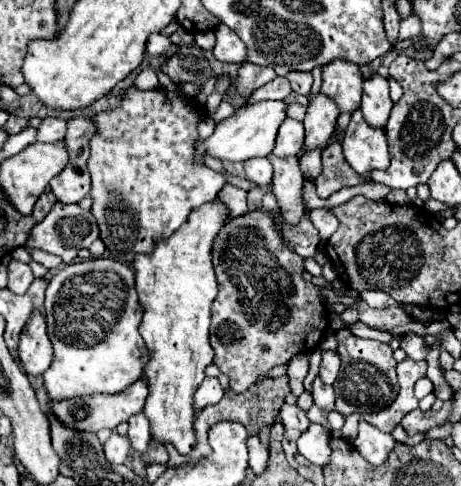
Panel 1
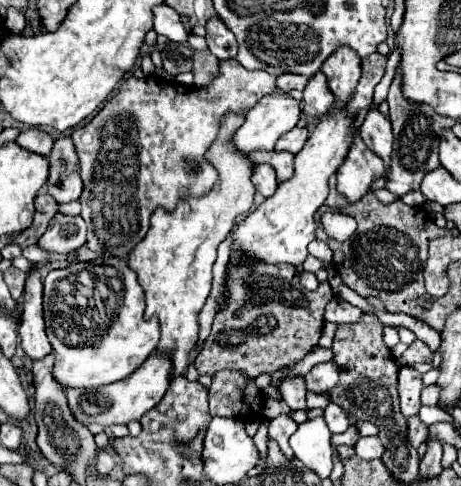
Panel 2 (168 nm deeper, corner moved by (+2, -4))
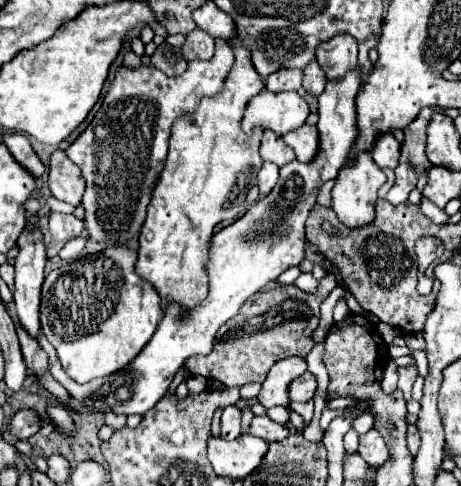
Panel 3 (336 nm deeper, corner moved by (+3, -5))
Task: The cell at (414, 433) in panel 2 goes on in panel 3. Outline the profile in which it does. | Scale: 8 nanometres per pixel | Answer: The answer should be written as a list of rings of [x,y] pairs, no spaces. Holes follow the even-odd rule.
[[[409,425],[407,427],[407,445],[409,445],[411,455],[417,455],[419,445],[421,445],[421,439],[419,439],[419,431],[417,431],[415,425]]]

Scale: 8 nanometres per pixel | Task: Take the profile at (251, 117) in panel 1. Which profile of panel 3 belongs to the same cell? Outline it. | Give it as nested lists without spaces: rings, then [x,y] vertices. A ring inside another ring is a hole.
[[[263,91],[247,103],[241,129],[251,135],[255,127],[263,131],[273,131],[277,137],[283,137],[291,129],[297,129],[305,123],[309,115],[309,105],[299,93],[271,93]]]

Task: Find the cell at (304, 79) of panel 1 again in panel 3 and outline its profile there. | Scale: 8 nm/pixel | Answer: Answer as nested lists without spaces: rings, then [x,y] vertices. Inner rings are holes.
[[[281,69],[277,73],[271,73],[271,77],[267,77],[267,91],[279,93],[279,91],[299,91],[301,89],[301,79],[303,73],[299,69]]]

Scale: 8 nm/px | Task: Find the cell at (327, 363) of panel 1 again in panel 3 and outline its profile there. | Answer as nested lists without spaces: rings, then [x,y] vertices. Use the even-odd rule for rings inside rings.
[[[303,373],[289,385],[291,401],[311,401],[317,391],[317,377],[313,373]]]

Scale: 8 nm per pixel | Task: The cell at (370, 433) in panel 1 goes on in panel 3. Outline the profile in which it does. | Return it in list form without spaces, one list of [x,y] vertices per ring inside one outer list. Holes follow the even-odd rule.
[[[371,429],[369,433],[359,437],[359,455],[373,467],[387,461],[387,457],[389,457],[387,445],[385,445],[383,437],[375,429]]]

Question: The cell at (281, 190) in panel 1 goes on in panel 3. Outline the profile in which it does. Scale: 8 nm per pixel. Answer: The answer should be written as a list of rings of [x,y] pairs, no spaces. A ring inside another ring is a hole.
[[[265,133],[263,141],[261,141],[261,157],[263,161],[271,161],[277,167],[287,165],[289,161],[293,161],[293,151],[281,141],[281,137],[277,137],[275,133]]]

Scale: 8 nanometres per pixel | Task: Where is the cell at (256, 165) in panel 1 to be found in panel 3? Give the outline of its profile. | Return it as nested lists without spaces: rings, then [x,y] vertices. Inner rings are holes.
[[[263,163],[259,175],[257,175],[257,185],[259,185],[259,191],[261,195],[267,195],[271,193],[271,189],[275,187],[279,179],[279,167],[273,165],[273,163]]]

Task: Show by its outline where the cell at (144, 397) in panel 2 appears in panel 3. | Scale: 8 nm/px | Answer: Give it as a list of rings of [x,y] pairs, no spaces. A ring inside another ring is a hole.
[[[359,69],[347,73],[343,81],[327,81],[325,93],[319,97],[319,149],[313,161],[301,163],[291,161],[289,165],[281,167],[281,175],[273,191],[257,201],[241,219],[233,225],[223,227],[219,233],[213,235],[211,243],[211,259],[207,265],[209,273],[209,295],[201,305],[197,305],[189,315],[183,315],[179,305],[169,305],[163,315],[153,341],[145,345],[141,357],[133,359],[129,369],[121,369],[121,373],[113,373],[113,377],[103,377],[101,381],[89,381],[85,385],[75,383],[67,373],[61,369],[53,347],[41,335],[39,345],[49,353],[51,361],[51,375],[59,381],[75,401],[83,403],[91,411],[99,413],[117,413],[117,415],[145,415],[155,403],[167,393],[177,369],[191,357],[209,353],[215,341],[217,329],[235,317],[253,293],[265,287],[269,281],[275,281],[285,269],[299,265],[305,259],[305,221],[309,217],[311,207],[317,203],[317,193],[327,179],[335,179],[341,167],[347,163],[357,137],[357,93],[361,89]]]

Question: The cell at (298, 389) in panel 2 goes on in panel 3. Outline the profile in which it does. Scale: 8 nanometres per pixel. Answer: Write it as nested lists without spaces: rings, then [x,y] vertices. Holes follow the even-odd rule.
[[[291,401],[289,407],[291,407],[293,411],[297,411],[297,413],[305,419],[305,423],[311,421],[311,417],[313,417],[313,403],[297,403],[297,401]]]

